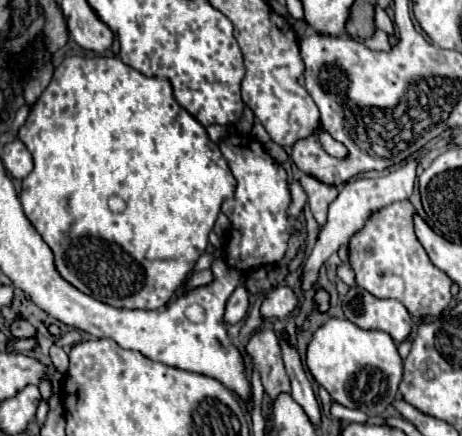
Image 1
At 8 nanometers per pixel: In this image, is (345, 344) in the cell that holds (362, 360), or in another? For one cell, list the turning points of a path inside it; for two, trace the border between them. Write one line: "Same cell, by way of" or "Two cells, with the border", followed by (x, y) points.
Same cell, by way of (354, 352)

